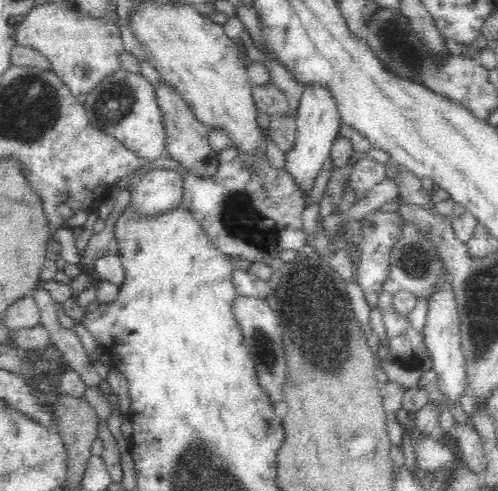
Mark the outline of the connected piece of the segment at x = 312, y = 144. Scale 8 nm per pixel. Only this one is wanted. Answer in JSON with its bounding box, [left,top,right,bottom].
[283,86,341,195]

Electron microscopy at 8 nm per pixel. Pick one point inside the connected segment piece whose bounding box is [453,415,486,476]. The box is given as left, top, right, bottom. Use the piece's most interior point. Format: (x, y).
(471, 447)

